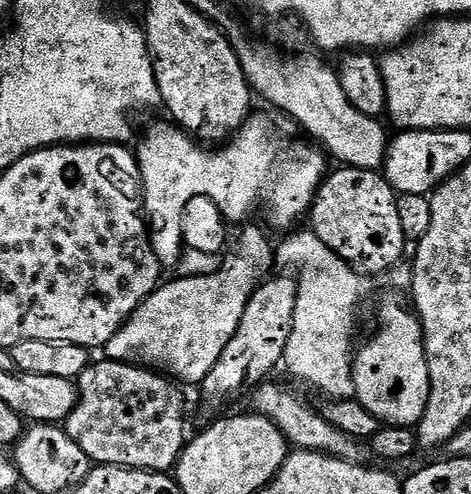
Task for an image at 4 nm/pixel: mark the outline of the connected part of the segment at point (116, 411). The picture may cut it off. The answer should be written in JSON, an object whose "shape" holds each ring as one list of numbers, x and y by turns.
{"shape":[[94,360,83,370,81,376,76,378,77,402,63,422,65,434,71,439,75,439,75,443,79,443,79,447,83,447,83,451,90,454,97,465,118,465,124,469,147,469,151,473,169,473,176,466,181,457,181,452,185,450,187,444,187,436,185,437,185,401,181,398,180,391,176,389,178,386,168,376,140,365,129,365,126,361,100,360]]}

